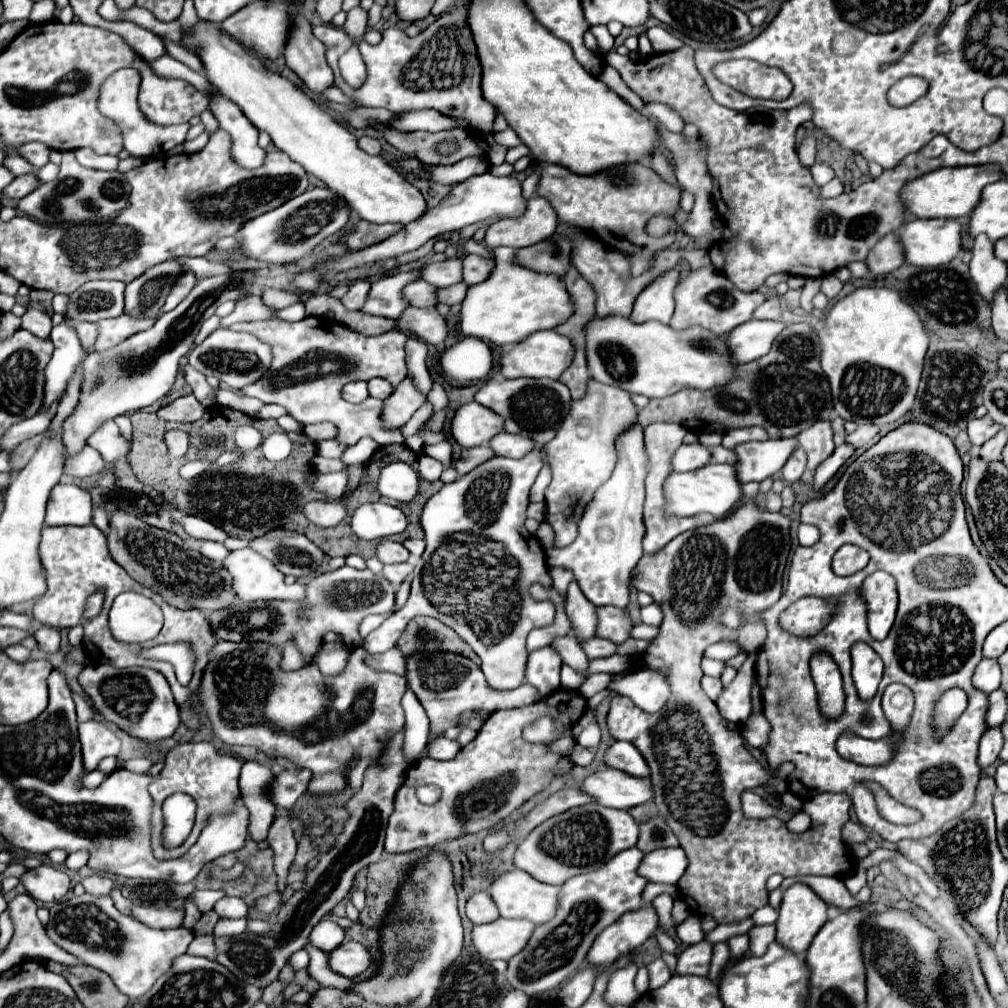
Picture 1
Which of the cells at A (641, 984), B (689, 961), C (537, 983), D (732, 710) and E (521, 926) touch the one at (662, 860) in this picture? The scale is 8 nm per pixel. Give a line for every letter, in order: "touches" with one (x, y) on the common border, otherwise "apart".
A: apart
B: apart
C: touches (637, 870)
D: apart
E: apart

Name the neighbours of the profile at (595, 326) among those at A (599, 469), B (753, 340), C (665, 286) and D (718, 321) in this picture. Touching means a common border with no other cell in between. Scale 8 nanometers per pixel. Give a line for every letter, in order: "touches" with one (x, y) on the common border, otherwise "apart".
A: touches (610, 385)
B: touches (729, 352)
C: touches (648, 320)
D: touches (698, 326)

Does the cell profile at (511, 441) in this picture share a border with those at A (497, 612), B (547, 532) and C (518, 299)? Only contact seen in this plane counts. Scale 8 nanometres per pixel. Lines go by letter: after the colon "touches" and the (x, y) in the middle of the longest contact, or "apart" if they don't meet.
A: touches (515, 458)
B: apart
C: apart

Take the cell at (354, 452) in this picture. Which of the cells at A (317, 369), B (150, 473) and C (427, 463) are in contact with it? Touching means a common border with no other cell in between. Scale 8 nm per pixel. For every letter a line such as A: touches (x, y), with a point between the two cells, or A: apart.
A: touches (365, 438)
B: touches (374, 453)
C: apart

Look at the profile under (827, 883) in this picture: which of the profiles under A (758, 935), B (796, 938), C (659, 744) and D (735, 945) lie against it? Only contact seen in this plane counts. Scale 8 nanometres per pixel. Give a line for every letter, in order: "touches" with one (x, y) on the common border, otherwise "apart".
A: apart
B: touches (812, 890)
C: touches (813, 874)
D: apart

